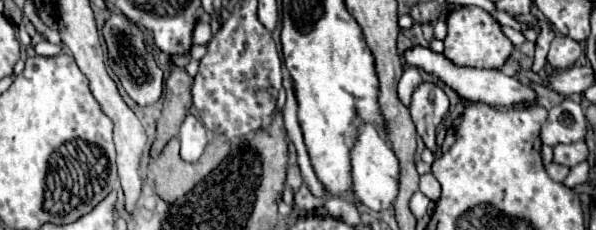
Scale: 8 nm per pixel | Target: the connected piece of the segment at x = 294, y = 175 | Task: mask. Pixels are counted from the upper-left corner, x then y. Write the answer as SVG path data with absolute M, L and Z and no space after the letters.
M289 166L289 168L287 168L287 180L285 180L287 192L285 192L285 198L283 198L287 204L291 204L291 206L293 206L291 194L295 194L295 192L299 190L299 186L301 186L301 184L303 184L303 180L301 180L299 168L295 168L295 166Z

